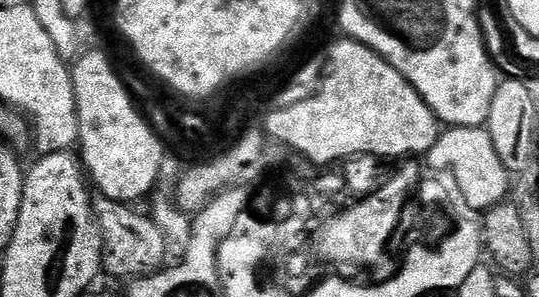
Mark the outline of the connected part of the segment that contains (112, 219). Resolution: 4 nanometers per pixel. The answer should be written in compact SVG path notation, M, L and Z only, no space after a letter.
M96 198L93 203L95 218L103 234L103 271L115 279L130 281L150 275L162 268L166 260L165 237L152 216L135 211L134 206Z

